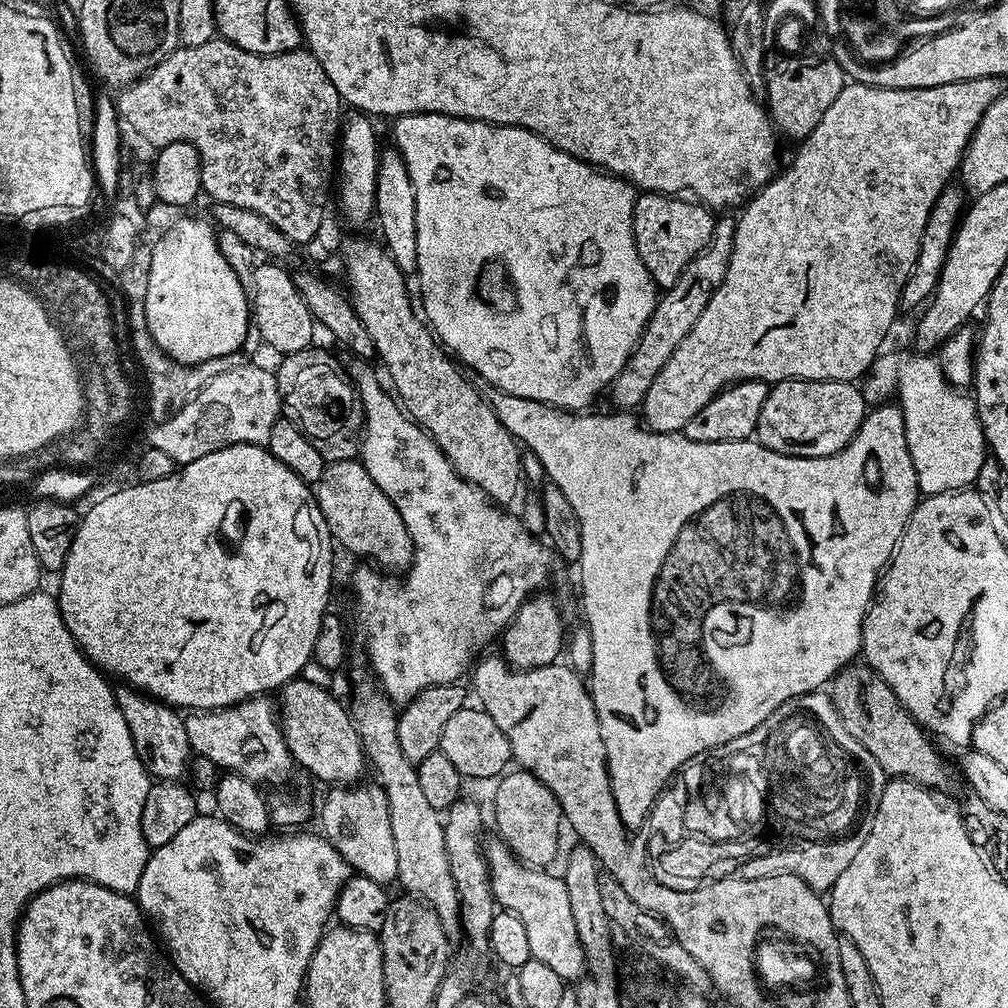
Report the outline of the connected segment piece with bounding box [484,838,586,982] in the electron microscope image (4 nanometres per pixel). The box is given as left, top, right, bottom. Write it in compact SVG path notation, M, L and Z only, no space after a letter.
M499 838L487 841L484 859L488 862L497 905L503 911L522 918L522 926L526 926L532 959L542 962L542 966L550 966L550 970L566 982L579 981L586 972L584 951L570 914L570 901L563 879L559 875L551 876L543 867L522 863Z

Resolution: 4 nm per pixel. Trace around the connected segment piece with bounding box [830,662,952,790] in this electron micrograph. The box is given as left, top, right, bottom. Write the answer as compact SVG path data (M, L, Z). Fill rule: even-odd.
M860 662L841 668L830 681L830 695L838 718L842 718L842 726L874 754L885 777L914 780L929 790L941 790L951 782L952 776L940 757L941 749L932 748L929 733L902 706L891 686L873 668Z

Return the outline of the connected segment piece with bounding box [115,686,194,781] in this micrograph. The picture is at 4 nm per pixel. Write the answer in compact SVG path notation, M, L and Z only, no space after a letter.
M120 686L115 689L115 693L116 704L122 710L122 718L126 718L126 726L130 726L130 738L134 738L134 746L144 767L157 781L179 781L183 777L180 775L189 771L194 756L190 738L186 738L184 716L170 705L153 700L135 688Z

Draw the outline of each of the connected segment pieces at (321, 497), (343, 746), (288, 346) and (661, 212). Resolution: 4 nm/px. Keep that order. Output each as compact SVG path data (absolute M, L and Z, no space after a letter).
M336 460L327 463L314 491L324 523L339 545L341 543L354 554L376 560L374 562L383 571L407 571L412 563L413 546L406 524L361 461Z
M297 678L279 689L278 719L293 761L327 786L352 786L366 769L364 747L347 707L312 680Z
M257 263L250 289L250 316L254 321L255 335L257 332L279 354L287 354L302 350L313 343L314 321L306 302L302 302L302 294L298 294L292 272L279 268L276 264L279 263Z
M658 192L637 195L632 215L634 242L638 246L638 258L642 258L642 266L650 270L650 278L654 278L657 289L674 286L687 264L711 241L713 223L713 213L691 199Z

